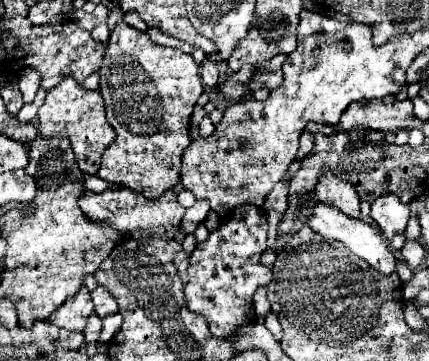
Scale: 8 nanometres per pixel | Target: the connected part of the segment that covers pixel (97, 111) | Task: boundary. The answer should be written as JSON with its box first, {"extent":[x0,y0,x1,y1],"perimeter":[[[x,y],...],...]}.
{"extent":[38,77,116,175],"perimeter":[[[66,77],[60,85],[48,91],[44,105],[38,111],[38,133],[44,139],[68,137],[82,173],[96,175],[100,169],[100,157],[104,149],[116,139],[114,129],[104,117],[104,99],[98,91],[86,91],[72,77]]]}

